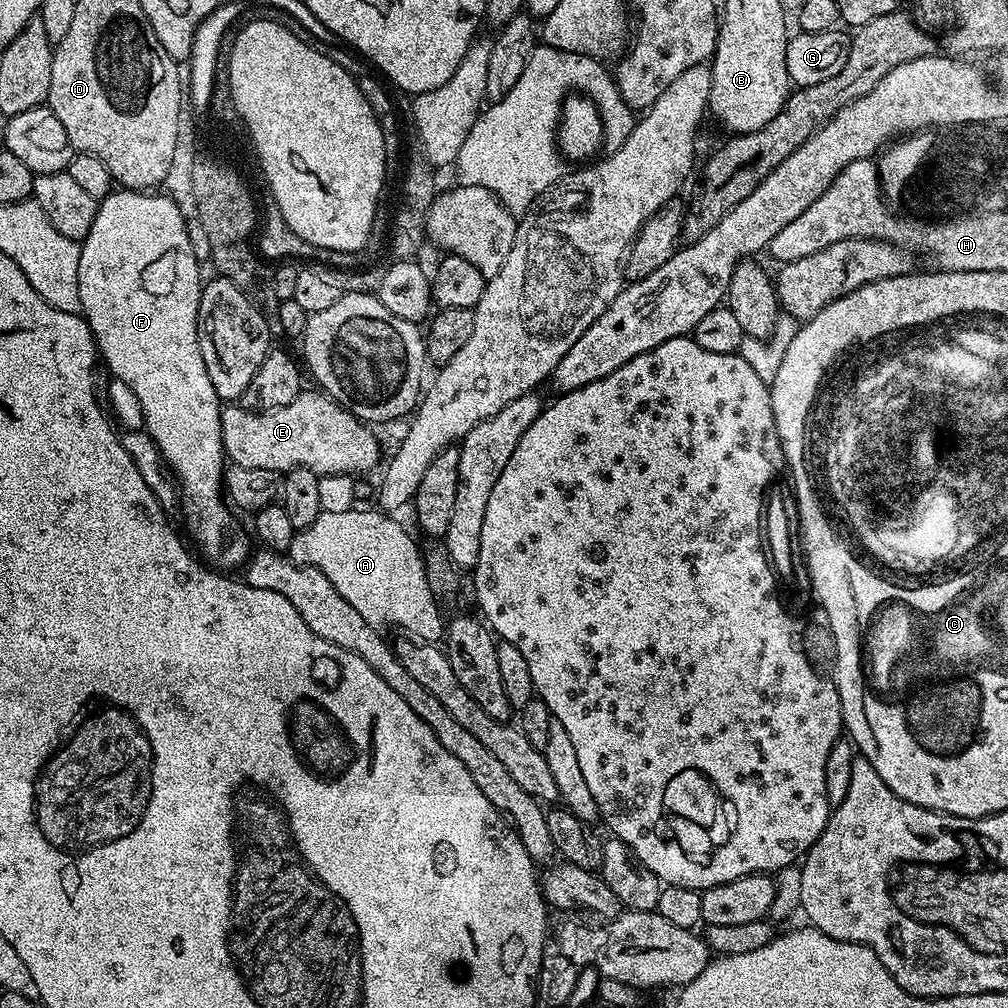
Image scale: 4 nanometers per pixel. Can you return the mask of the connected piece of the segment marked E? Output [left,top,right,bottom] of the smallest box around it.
[221,390,380,476]

